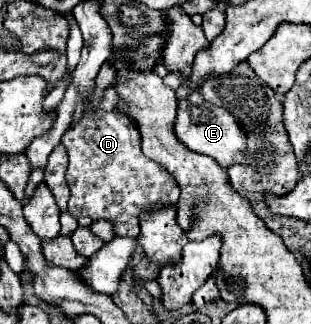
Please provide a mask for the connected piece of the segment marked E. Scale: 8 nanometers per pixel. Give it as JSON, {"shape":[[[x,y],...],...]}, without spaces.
{"shape":[[[192,91],[188,97],[178,101],[178,117],[174,123],[174,133],[176,137],[190,149],[200,155],[212,157],[220,167],[230,167],[232,163],[244,163],[246,153],[244,153],[244,131],[232,119],[232,115],[224,107],[208,105],[204,97],[198,91]]]}

